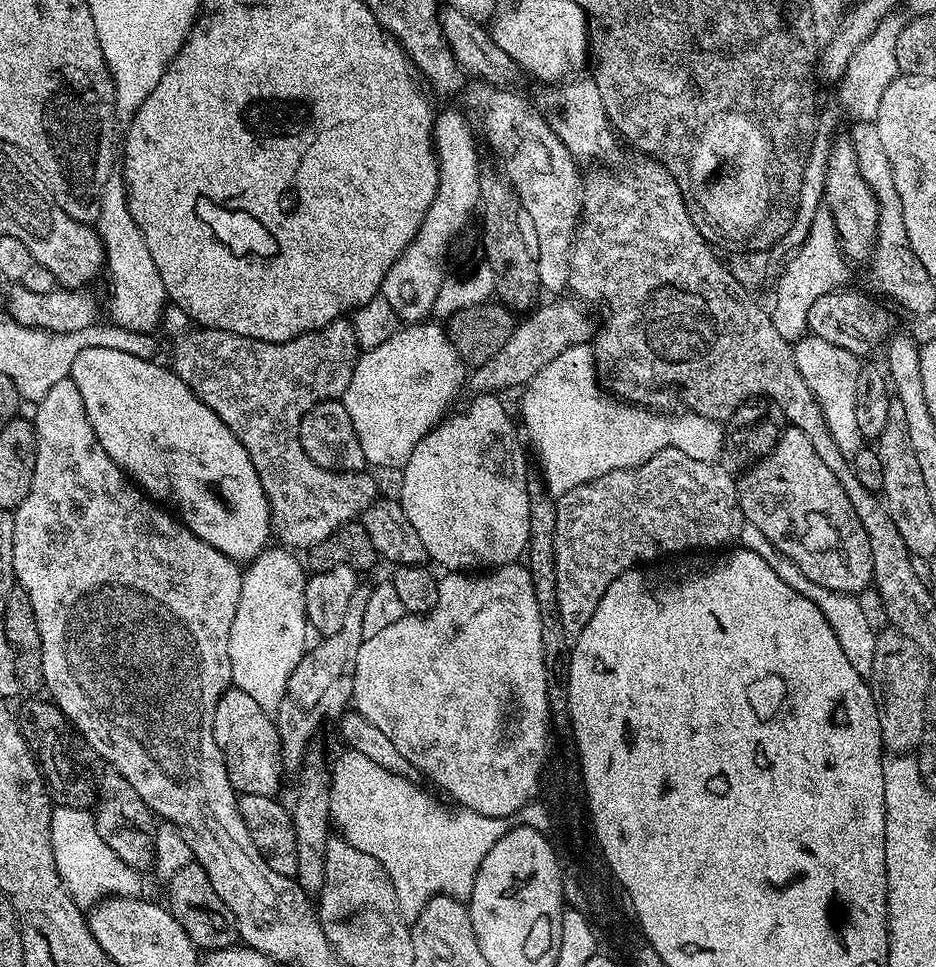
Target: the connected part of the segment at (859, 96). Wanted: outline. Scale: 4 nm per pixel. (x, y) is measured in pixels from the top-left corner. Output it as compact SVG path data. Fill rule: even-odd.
M889 14L884 21L866 38L866 42L858 49L858 54L850 58L850 66L846 66L846 74L841 82L841 106L852 122L872 122L878 114L878 106L882 106L882 94L886 94L886 86L898 75L896 67L896 43L898 34L904 29L905 17Z

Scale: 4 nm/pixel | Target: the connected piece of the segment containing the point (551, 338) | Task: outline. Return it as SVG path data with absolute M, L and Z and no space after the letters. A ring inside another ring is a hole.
M564 298L553 299L556 300L553 304L541 303L531 314L525 315L510 334L506 346L502 346L502 350L498 350L490 362L475 365L471 369L466 384L469 389L473 388L473 393L500 394L503 388L519 389L527 385L534 374L538 374L538 370L542 370L542 366L549 364L562 350L587 345L593 339L594 324L592 328L592 320L584 316L579 308L581 305L575 299L560 299Z

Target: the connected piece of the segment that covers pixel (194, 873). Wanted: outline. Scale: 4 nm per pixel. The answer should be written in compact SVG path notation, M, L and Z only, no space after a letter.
M193 862L182 866L182 870L174 874L174 878L166 881L166 888L168 888L168 900L166 899L168 911L180 923L182 930L186 930L186 934L197 949L230 948L240 940L240 932L236 929L236 919L230 906L226 906L222 898L218 898L218 890L214 890L206 870L202 870L200 864Z

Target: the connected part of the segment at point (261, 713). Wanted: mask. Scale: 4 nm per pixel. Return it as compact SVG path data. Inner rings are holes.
M235 686L224 691L214 710L214 738L224 755L226 774L237 793L263 796L279 793L282 761L276 721L250 694Z

